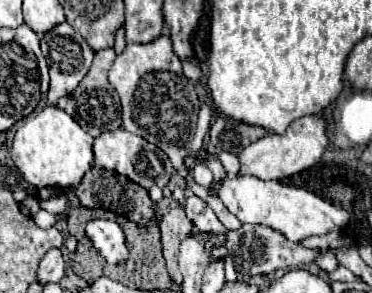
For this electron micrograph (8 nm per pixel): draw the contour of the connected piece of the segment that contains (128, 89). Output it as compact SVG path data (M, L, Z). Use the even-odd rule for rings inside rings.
M162 35L148 45L134 45L134 43L126 45L126 49L116 57L108 79L122 103L122 127L162 149L170 157L174 169L186 181L188 189L212 207L220 223L226 229L238 229L242 223L222 205L220 199L206 193L206 187L198 185L190 171L184 169L184 157L188 155L190 141L194 139L200 103L192 81L182 73L180 59L172 51L170 37Z

